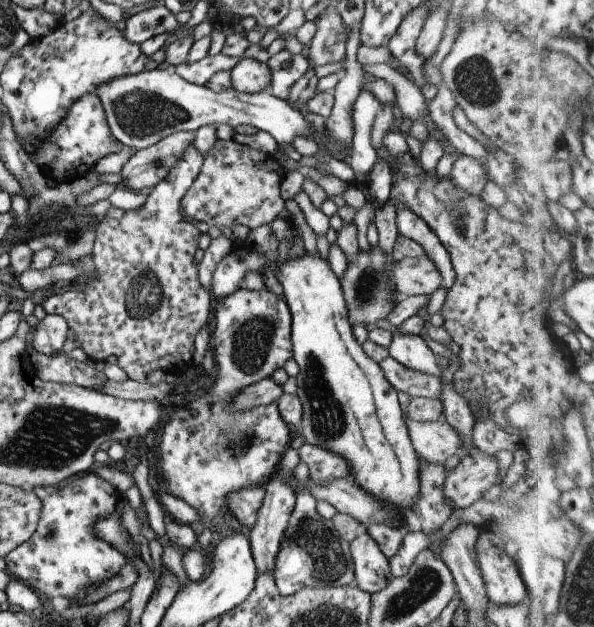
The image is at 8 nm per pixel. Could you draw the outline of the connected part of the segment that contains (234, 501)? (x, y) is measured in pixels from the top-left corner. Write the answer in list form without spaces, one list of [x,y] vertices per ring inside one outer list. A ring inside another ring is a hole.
[[[248,486],[244,490],[238,490],[228,494],[226,505],[234,514],[234,518],[242,526],[252,530],[258,518],[258,510],[262,508],[266,486]]]

